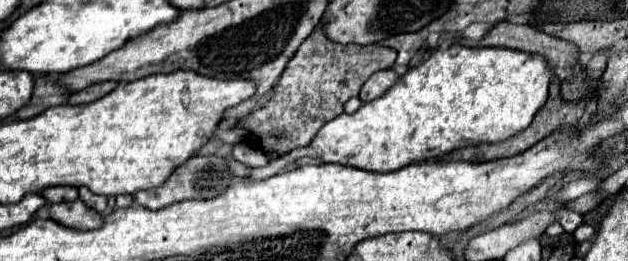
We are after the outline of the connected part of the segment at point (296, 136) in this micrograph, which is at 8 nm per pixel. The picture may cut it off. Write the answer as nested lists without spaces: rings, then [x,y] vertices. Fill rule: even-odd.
[[[317,27],[287,63],[271,99],[239,121],[237,127],[251,133],[251,141],[265,153],[285,155],[295,147],[309,145],[325,121],[343,113],[343,103],[359,95],[361,85],[381,69],[391,69],[397,51],[377,43],[343,45],[327,39],[323,27]]]

